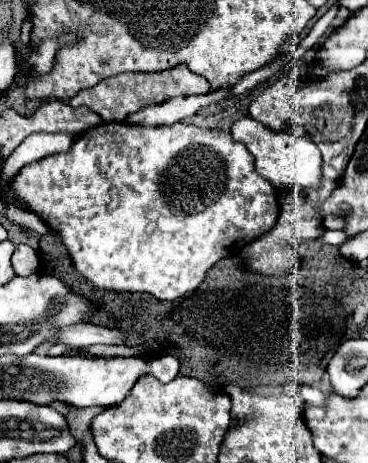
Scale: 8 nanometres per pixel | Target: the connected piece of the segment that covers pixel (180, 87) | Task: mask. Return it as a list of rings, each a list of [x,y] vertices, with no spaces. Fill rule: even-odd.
[[[183,63],[183,65],[177,65],[167,71],[159,71],[159,73],[123,73],[117,77],[107,77],[107,79],[99,81],[95,87],[79,91],[69,101],[69,105],[71,107],[83,105],[83,107],[95,111],[105,123],[109,123],[109,121],[123,121],[127,117],[127,113],[135,113],[145,107],[165,103],[171,97],[201,95],[201,93],[209,93],[209,91],[211,91],[209,81],[205,77],[189,71],[189,67]]]

